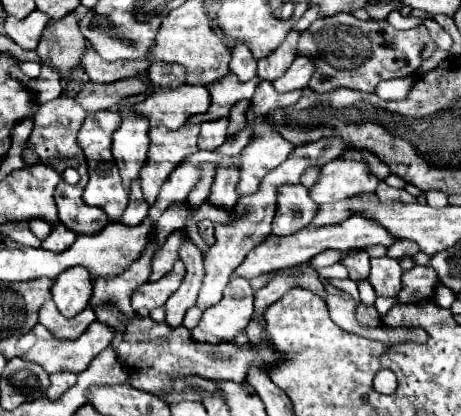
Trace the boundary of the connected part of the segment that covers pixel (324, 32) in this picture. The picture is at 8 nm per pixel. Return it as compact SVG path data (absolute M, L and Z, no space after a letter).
M329 17L325 23L319 19L311 29L301 33L295 47L297 55L311 57L315 63L315 73L309 81L309 87L317 93L329 93L331 89L339 87L373 93L377 83L383 79L413 75L433 51L435 43L431 41L425 25L409 31L397 31L387 21L355 19L353 25L341 25L337 17Z

